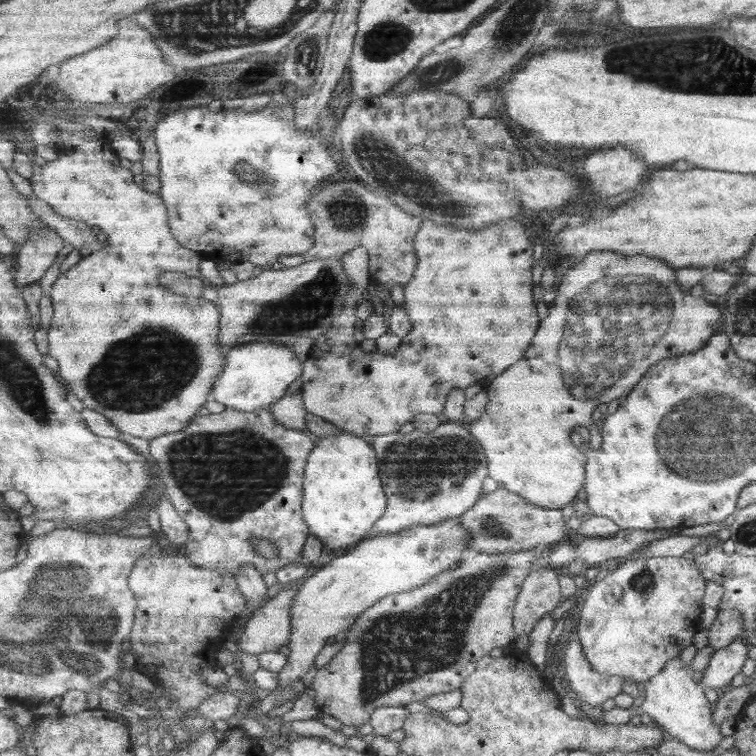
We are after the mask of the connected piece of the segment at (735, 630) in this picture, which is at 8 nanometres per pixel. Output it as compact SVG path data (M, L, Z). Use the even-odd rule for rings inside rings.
M718 609L717 617L710 625L708 632L708 646L720 650L736 638L741 636L743 631L743 618L739 610L722 610Z

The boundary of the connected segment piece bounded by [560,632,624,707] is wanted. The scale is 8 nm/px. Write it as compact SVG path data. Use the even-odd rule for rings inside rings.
M577 632L567 638L565 645L560 669L565 682L569 682L568 690L575 698L580 698L590 707L600 707L604 701L622 692L624 678L597 673L588 664Z

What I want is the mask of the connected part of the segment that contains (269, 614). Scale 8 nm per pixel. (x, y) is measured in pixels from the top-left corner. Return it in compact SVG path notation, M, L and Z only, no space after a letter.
M281 590L265 607L251 611L245 620L246 628L237 635L240 641L240 651L250 655L260 656L265 653L279 652L283 646L289 647L293 636L293 608L299 590Z

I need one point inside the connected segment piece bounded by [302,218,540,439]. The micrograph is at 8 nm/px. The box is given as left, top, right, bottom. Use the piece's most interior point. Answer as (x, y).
(471, 301)

